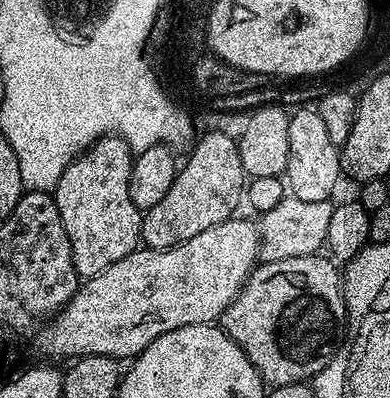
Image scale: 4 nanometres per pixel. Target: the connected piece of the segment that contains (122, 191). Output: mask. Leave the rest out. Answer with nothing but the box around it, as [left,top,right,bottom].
[53,136,143,278]

